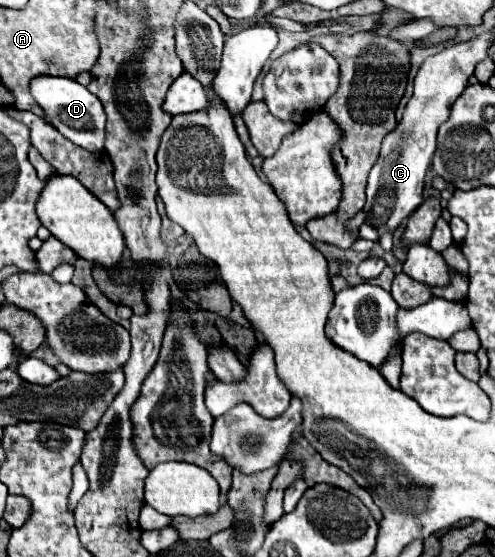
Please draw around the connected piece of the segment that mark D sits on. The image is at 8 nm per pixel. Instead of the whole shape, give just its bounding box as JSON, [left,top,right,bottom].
[31,76,105,152]

